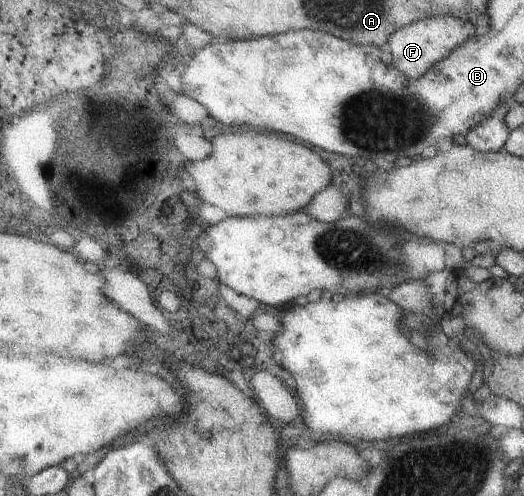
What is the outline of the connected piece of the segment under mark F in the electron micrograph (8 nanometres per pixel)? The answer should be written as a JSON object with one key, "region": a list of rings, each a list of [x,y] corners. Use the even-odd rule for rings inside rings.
{"region":[[[453,16],[425,18],[419,22],[407,24],[389,36],[389,42],[387,42],[389,54],[391,54],[389,61],[393,64],[393,68],[397,68],[407,78],[419,78],[433,62],[439,62],[441,58],[445,58],[455,46],[475,36],[477,31],[478,29],[470,22],[457,20]]]}

